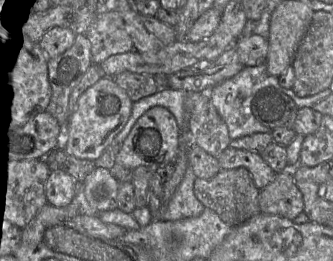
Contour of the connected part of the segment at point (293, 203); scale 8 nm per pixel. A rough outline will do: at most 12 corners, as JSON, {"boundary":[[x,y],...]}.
{"boundary":[[292,169],[259,192],[260,211],[294,220],[304,210]]}

